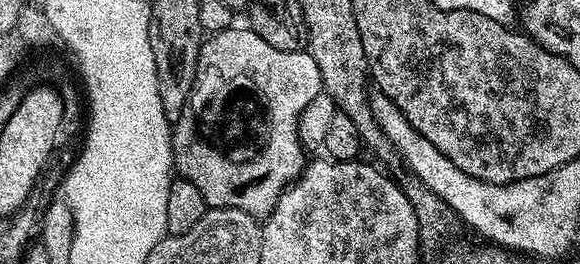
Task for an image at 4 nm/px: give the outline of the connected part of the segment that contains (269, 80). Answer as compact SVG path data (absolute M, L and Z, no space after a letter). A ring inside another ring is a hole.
M232 25L224 31L208 34L199 50L193 89L183 111L173 123L171 157L178 178L195 185L201 197L205 197L208 208L241 209L257 221L265 220L274 209L279 195L303 172L305 148L298 137L299 115L309 101L322 91L321 71L306 49L295 52L273 49L247 25ZM219 103L247 103L243 111L251 115L255 122L251 131L259 135L255 139L259 151L243 155L247 151L247 127L239 123L235 115L229 116L227 123L220 125L219 136L215 139L215 114L219 111Z

